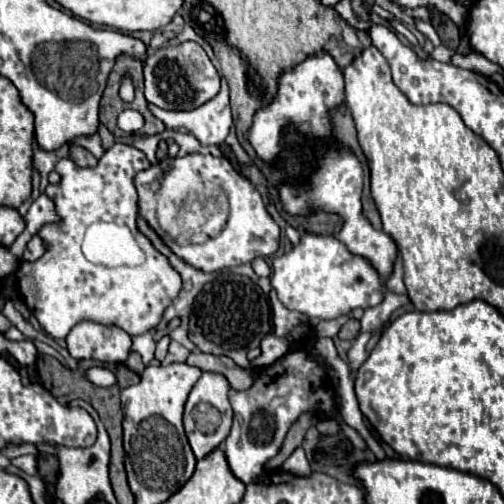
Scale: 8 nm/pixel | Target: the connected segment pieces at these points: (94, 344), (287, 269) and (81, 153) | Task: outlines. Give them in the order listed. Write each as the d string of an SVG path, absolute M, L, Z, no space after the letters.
M82 320L66 336L72 358L90 358L96 362L124 362L130 354L132 340L118 326L104 326Z
M302 234L300 242L280 258L274 258L272 286L278 298L290 310L304 314L306 318L332 320L348 314L352 308L368 308L382 302L384 282L378 272L360 256L348 252L348 248L334 236Z
M69 145L69 157L80 167L95 167L98 163L89 151L78 145Z

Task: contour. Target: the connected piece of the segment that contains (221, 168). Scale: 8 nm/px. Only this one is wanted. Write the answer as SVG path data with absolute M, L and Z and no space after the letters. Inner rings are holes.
M188 154L181 158L166 158L156 166L150 166L150 170L140 172L136 178L136 188L138 188L138 196L140 196L140 214L146 218L149 226L164 240L164 243L180 256L186 262L190 262L192 266L198 266L200 270L206 272L214 272L220 268L232 268L232 266L240 266L246 262L252 262L258 256L270 256L278 250L278 238L280 238L280 228L278 224L272 220L272 216L266 210L266 204L260 196L260 192L256 190L256 186L250 182L248 176L244 176L242 172L238 172L230 160L226 158L214 158L210 154L202 156L202 154ZM176 172L176 176L180 176L178 180L182 180L184 176L192 176L196 174L202 182L214 182L216 186L220 186L224 190L224 194L228 196L228 204L230 204L230 214L226 220L224 230L214 236L208 238L202 244L188 244L182 246L178 244L162 226L158 220L158 202L162 198L162 182L164 178Z

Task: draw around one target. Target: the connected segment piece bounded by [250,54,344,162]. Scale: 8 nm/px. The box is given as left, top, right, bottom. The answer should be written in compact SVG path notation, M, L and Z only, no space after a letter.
M328 54L320 58L306 58L294 70L282 72L278 98L270 106L258 110L258 114L254 116L254 126L250 128L250 142L256 154L266 162L274 160L278 156L280 132L286 124L298 126L298 130L306 136L326 136L330 132L328 108L340 102L344 102L344 78Z

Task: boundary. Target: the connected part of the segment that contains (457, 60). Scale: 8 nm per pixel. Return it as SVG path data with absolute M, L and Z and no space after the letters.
M454 52L452 54L452 64L458 66L458 68L466 68L466 70L472 70L472 72L482 72L484 76L490 76L494 72L500 72L502 74L502 68L490 60L486 60L482 54L478 52L468 52L468 54L458 54Z

